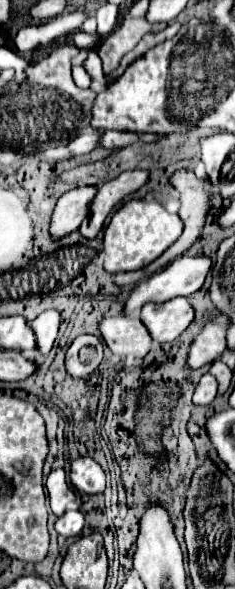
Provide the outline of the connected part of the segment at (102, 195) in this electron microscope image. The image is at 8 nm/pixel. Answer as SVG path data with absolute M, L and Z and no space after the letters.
M135 169L135 171L125 171L125 173L121 173L119 177L115 177L113 181L101 185L101 187L97 189L95 199L91 201L89 217L87 217L87 219L81 223L81 227L79 227L79 233L81 233L85 239L93 239L93 237L101 231L101 227L103 227L107 215L111 213L111 209L113 209L117 203L121 203L127 195L131 195L131 193L135 193L139 187L143 187L143 185L147 183L147 179L149 179L149 173L147 173L147 171Z

